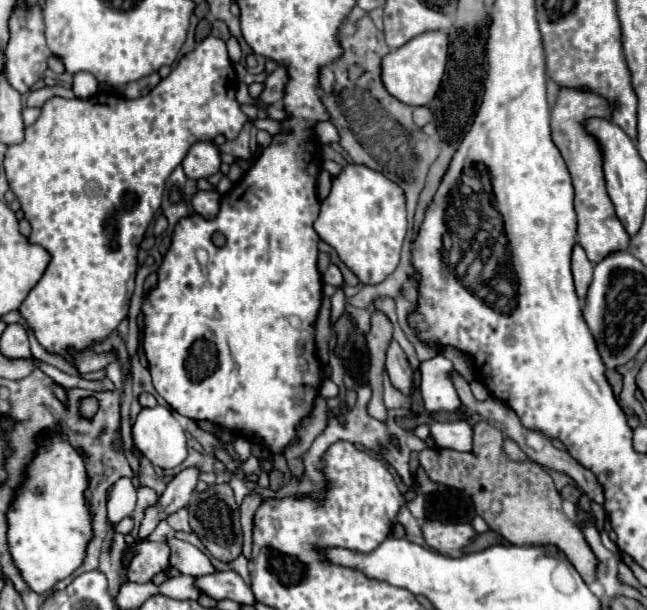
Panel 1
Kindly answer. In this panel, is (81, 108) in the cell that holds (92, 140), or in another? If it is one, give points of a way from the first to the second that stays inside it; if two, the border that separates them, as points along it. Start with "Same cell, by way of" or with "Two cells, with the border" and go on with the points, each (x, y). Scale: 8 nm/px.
Same cell, by way of (78, 122)

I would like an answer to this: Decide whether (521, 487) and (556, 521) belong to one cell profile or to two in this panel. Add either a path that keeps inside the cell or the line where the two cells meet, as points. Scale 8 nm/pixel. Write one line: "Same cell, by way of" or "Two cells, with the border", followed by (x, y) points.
Same cell, by way of (532, 512)

